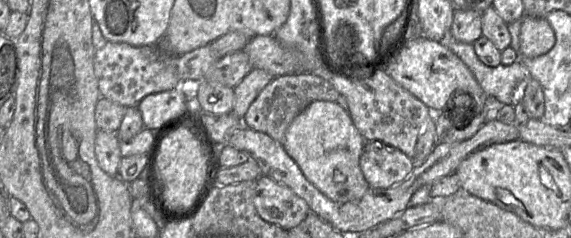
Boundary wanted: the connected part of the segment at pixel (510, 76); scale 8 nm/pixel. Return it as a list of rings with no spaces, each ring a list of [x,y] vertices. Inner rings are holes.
[[[450,34],[444,43],[470,69],[487,96],[493,96],[504,104],[522,102],[522,82],[531,78],[521,59],[511,65],[489,67],[477,56],[473,44],[454,40]]]

